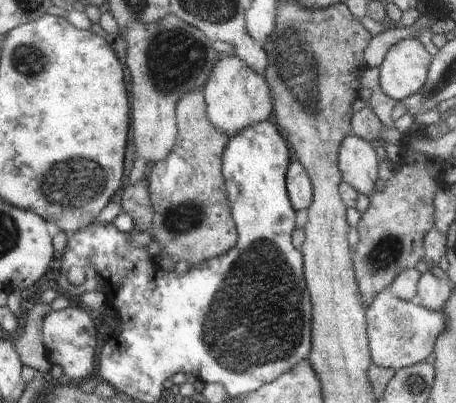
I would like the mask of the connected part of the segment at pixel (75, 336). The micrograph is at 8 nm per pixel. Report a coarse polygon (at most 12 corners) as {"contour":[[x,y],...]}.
{"contour":[[87,307],[43,317],[45,356],[63,381],[95,369],[97,331]]}

